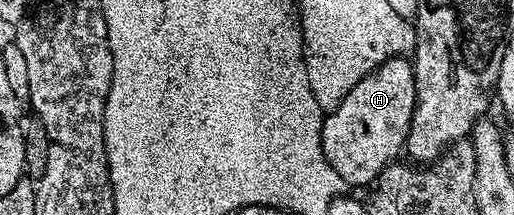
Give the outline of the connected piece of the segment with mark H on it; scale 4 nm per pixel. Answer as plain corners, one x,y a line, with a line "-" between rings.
394,56
393,59
384,62
380,68
373,70
345,98
338,104
334,112
328,112
323,118
321,130
321,146
329,166
341,174
344,185
371,184
378,181
381,173
386,170
388,164
396,159
398,152
404,151
409,126
415,109
415,69
410,59

